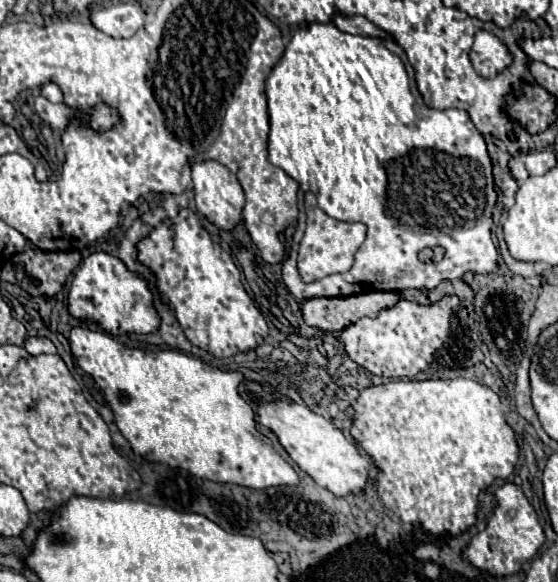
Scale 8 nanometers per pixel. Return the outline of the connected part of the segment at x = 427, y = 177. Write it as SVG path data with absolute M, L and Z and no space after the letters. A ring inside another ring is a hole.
M309 23L309 25L301 27L293 35L289 45L285 47L283 57L279 59L279 63L273 67L273 71L267 77L265 93L267 93L267 101L269 101L269 123L271 123L269 161L275 167L281 167L289 177L299 181L300 189L302 190L299 190L297 194L299 216L297 228L292 238L291 251L289 251L287 259L283 261L285 285L287 285L287 289L291 289L291 293L297 299L349 297L349 295L359 295L359 293L369 293L369 291L403 291L403 289L427 289L427 291L431 291L445 279L449 279L449 281L461 279L467 271L473 271L477 275L487 275L487 273L495 273L497 271L497 267L499 267L499 261L497 261L499 253L497 253L497 247L493 245L493 239L491 239L493 207L497 203L497 193L495 193L495 183L493 183L493 163L491 163L485 139L475 129L475 125L471 123L469 115L465 111L461 111L461 109L449 109L449 111L439 111L437 115L431 115L431 117L419 117L417 111L415 111L415 97L411 95L411 87L409 87L409 77L407 77L405 65L403 65L403 61L395 53L391 53L383 45L383 39L341 33L331 23ZM305 192L313 193L317 197L319 207L327 215L333 215L333 219L339 219L339 221L361 221L361 223L367 225L367 239L359 247L359 251L355 255L353 267L347 273L341 273L341 275L335 273L335 275L323 277L323 279L313 281L313 283L305 283L301 279L299 271L297 271L299 244L306 229ZM427 245L441 245L445 249L445 257L441 259L441 263L427 265L427 263L417 259L417 253L421 249L425 249Z

